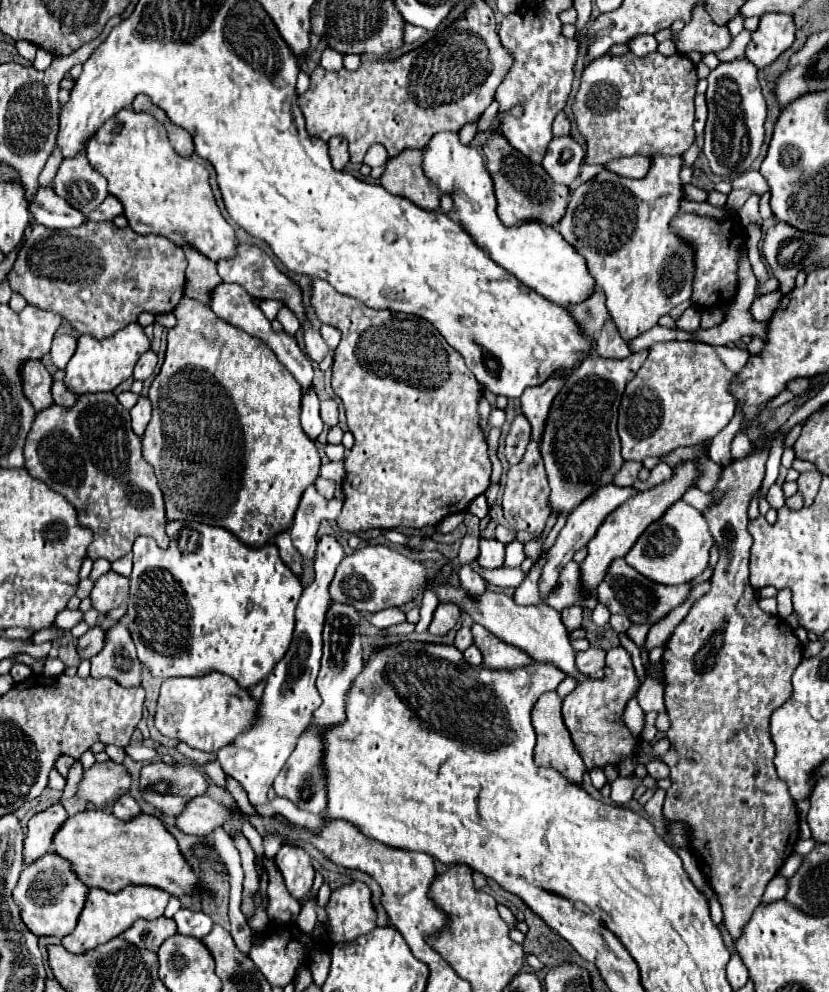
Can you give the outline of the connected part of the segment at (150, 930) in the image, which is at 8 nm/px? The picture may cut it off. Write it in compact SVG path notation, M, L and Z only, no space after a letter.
M161 916L157 920L137 920L123 936L137 948L147 948L157 952L159 946L173 934L177 934L175 920Z

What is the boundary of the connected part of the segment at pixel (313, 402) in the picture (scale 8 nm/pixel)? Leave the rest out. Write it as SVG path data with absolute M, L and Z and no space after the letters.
M313 386L303 394L303 412L301 412L301 428L315 442L323 430L323 420L319 416L319 398Z

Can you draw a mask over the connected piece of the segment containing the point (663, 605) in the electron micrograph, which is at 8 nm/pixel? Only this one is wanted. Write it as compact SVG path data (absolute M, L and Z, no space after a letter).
M623 558L611 562L611 568L607 570L607 576L599 584L599 602L611 612L611 614L625 614L633 624L649 622L655 624L661 620L669 610L679 606L687 596L689 596L691 584L679 584L679 586L665 586L665 584L655 584L635 572L631 566L623 562Z

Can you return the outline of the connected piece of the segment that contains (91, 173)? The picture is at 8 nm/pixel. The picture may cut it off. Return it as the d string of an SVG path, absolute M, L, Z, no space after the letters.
M73 156L61 162L53 178L55 194L67 200L75 210L89 214L107 198L107 180L95 172L85 156Z

